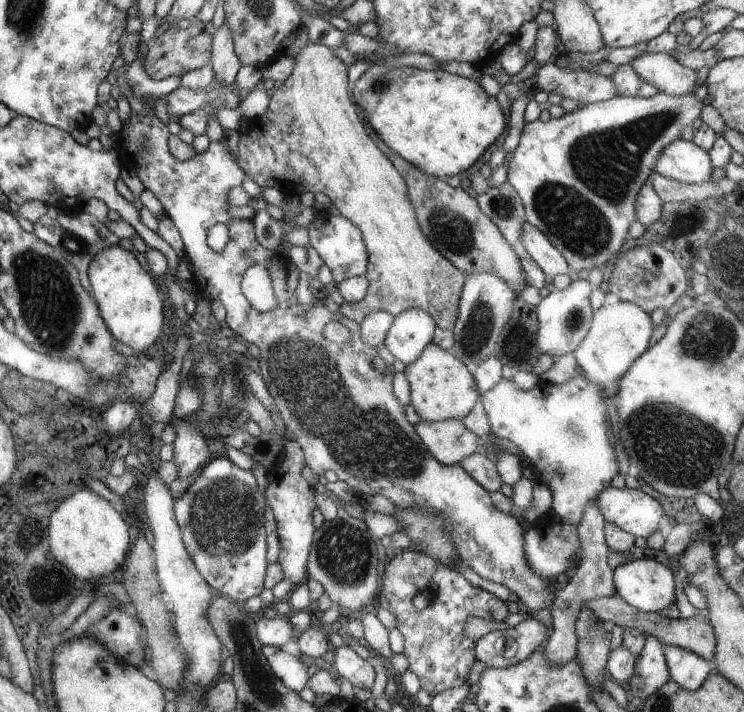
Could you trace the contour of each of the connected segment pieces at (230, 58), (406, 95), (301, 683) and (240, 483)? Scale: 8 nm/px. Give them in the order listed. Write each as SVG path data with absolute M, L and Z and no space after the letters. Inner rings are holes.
M225 22L215 31L211 43L211 63L214 68L214 79L222 85L232 85L241 68L240 60L236 57L233 33Z
M374 65L352 84L351 92L355 104L366 114L365 123L368 128L375 130L383 144L425 174L438 179L448 179L454 174L464 173L506 130L506 114L502 112L496 97L488 96L478 82L442 70Z
M262 645L261 652L270 670L289 690L296 693L304 690L311 677L302 660L277 647Z
M219 454L214 455L213 460L200 468L195 482L188 491L180 499L175 500L177 524L180 526L186 551L196 566L197 572L215 594L227 597L236 603L259 596L264 588L264 574L268 566L263 518L266 502L252 471L240 470L228 458L219 458Z

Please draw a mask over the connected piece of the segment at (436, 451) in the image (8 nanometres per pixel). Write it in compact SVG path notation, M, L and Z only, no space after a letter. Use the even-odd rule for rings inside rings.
M457 419L422 420L416 424L416 432L442 465L458 465L478 452L479 438Z

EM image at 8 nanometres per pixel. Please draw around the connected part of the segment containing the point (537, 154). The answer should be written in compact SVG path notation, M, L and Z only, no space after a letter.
M694 88L692 94L686 95L668 95L660 92L652 97L622 97L616 95L612 99L601 101L598 103L589 103L583 108L576 109L570 114L565 114L558 119L551 119L548 122L536 120L535 122L526 123L522 136L520 136L520 144L514 150L510 162L508 162L508 179L507 182L514 186L519 194L522 205L525 208L527 221L532 224L540 233L543 233L548 241L564 256L567 264L574 268L574 270L584 275L594 268L602 268L616 252L620 252L620 248L626 242L626 234L630 224L636 220L637 214L634 214L634 202L637 202L636 196L641 192L643 185L648 182L651 175L655 171L656 162L661 158L663 153L670 147L677 139L681 139L682 131L686 126L691 126L694 120L697 120L703 109L703 91L697 91Z

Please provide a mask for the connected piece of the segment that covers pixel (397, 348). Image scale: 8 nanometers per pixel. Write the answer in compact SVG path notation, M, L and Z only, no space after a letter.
M421 308L409 309L395 318L383 344L395 360L410 365L433 343L436 327L430 313Z

